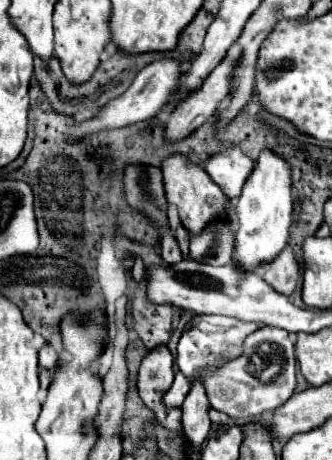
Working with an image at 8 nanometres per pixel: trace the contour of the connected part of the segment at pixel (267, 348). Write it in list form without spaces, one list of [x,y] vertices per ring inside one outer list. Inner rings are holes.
[[[262,326],[254,334],[246,338],[244,354],[228,364],[208,370],[200,374],[210,404],[214,410],[226,412],[236,422],[244,422],[248,418],[256,418],[266,410],[274,410],[282,406],[294,392],[296,386],[296,356],[294,344],[286,330],[274,326]]]

